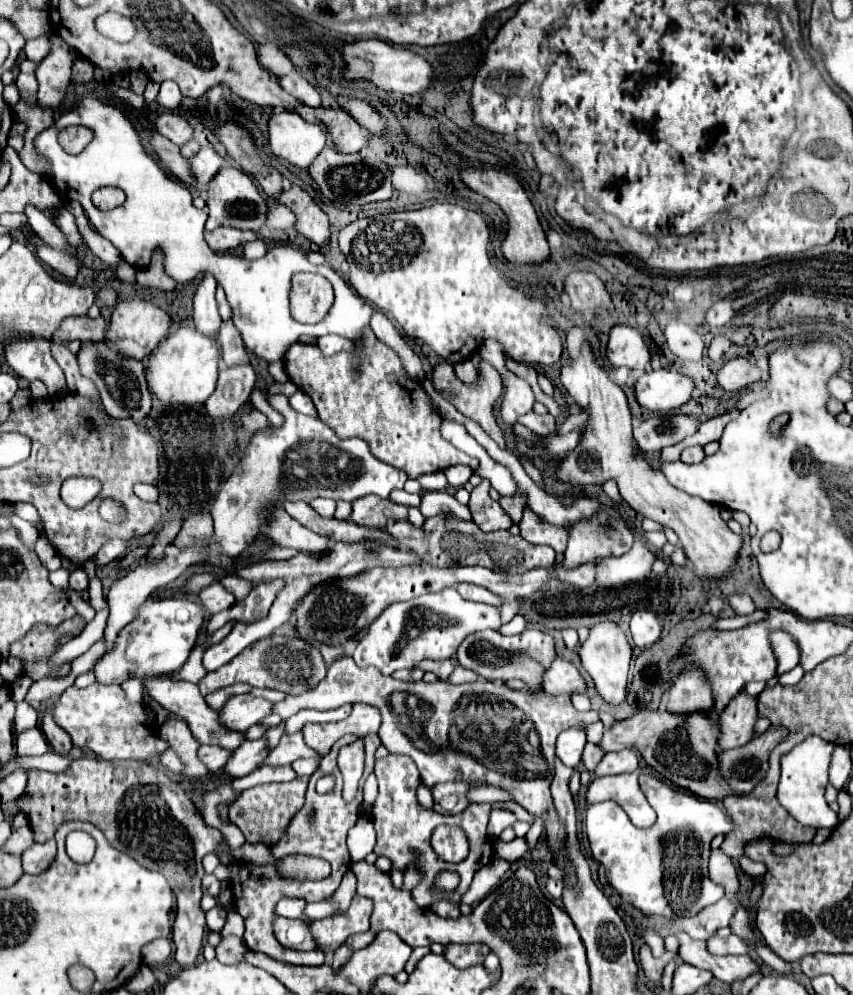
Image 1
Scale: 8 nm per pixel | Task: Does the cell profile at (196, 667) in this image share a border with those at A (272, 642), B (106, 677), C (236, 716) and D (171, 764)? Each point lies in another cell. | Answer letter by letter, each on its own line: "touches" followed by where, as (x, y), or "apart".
A: touches (202, 678)
B: touches (184, 662)
C: apart
D: apart

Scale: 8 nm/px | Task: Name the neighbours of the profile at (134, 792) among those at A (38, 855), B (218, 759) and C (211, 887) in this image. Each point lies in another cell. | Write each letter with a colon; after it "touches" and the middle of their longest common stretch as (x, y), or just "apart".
A: touches (44, 842)
B: apart
C: touches (201, 885)

